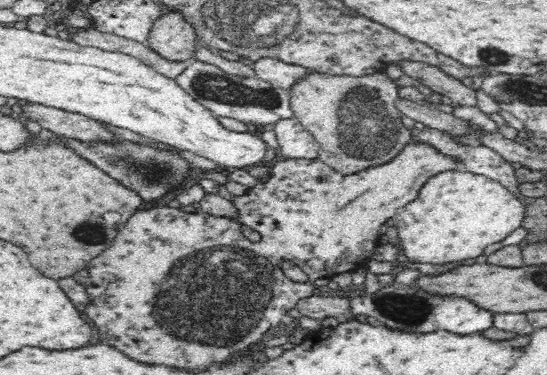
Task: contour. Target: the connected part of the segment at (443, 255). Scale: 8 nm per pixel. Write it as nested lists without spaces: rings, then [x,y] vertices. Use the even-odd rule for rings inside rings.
[[[457,167],[433,173],[421,185],[418,196],[393,218],[398,234],[403,239],[401,245],[411,260],[435,264],[451,261],[473,262],[474,258],[483,254],[487,245],[503,241],[507,235],[521,227],[525,219],[525,206],[515,197],[511,189],[500,181],[495,181],[486,175],[471,173],[464,167]]]

